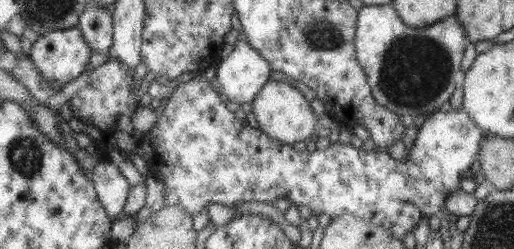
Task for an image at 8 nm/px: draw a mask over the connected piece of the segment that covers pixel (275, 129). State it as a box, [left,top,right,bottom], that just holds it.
[251,80,319,145]

